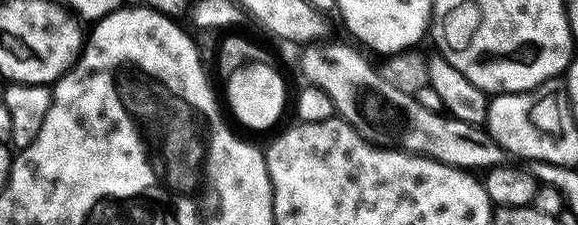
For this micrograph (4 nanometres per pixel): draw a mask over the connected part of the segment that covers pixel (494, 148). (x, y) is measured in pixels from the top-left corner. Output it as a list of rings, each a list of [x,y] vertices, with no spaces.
[[[310,44],[301,51],[300,67],[305,81],[328,92],[328,96],[332,96],[337,117],[359,130],[368,141],[392,150],[404,150],[407,154],[434,158],[449,166],[489,168],[503,165],[504,151],[485,129],[424,108],[415,95],[392,88],[374,66],[370,67],[369,60],[365,58],[367,55],[361,49],[353,45],[326,45]]]

